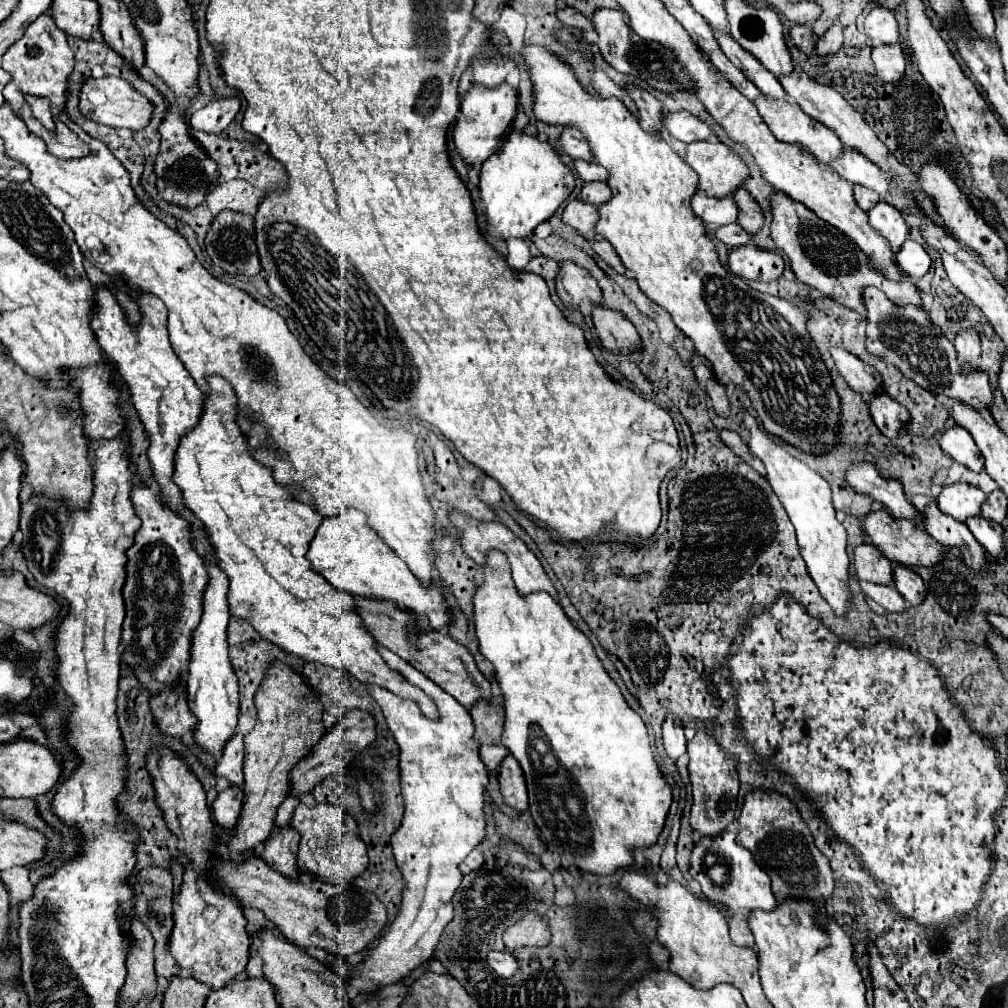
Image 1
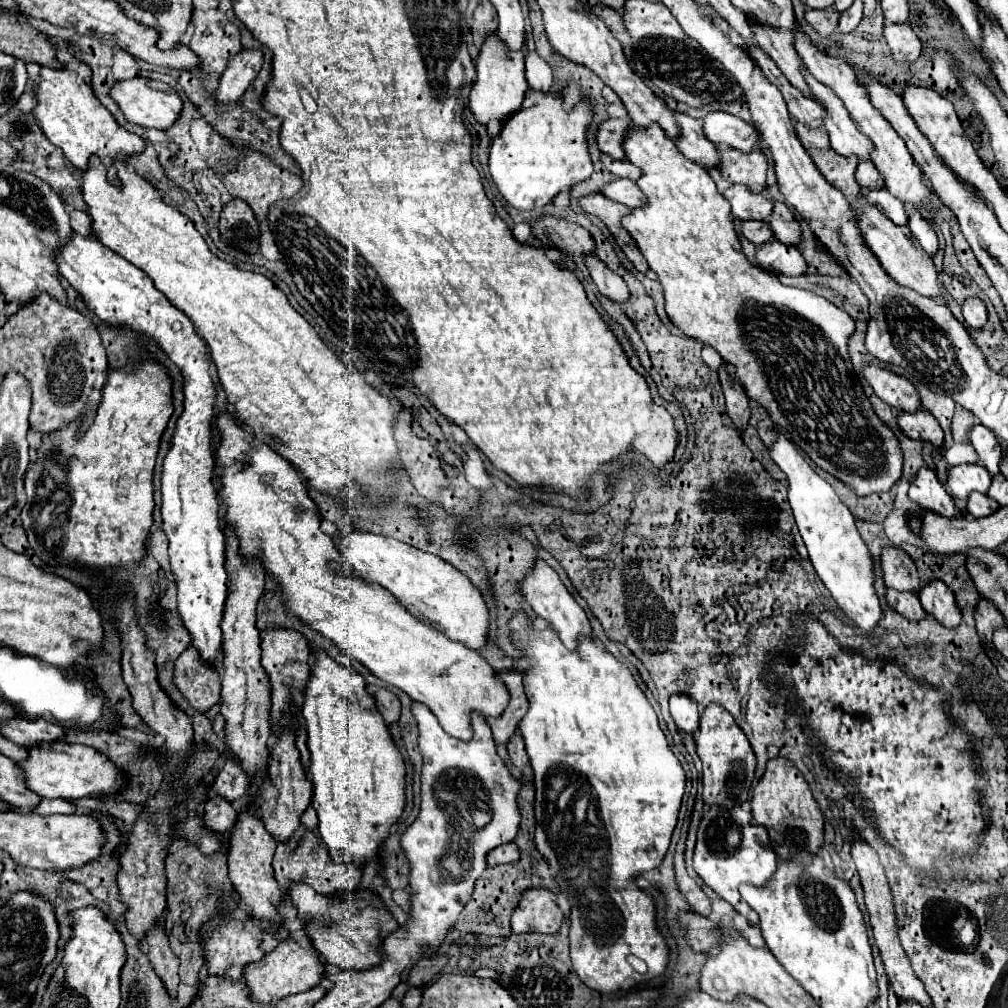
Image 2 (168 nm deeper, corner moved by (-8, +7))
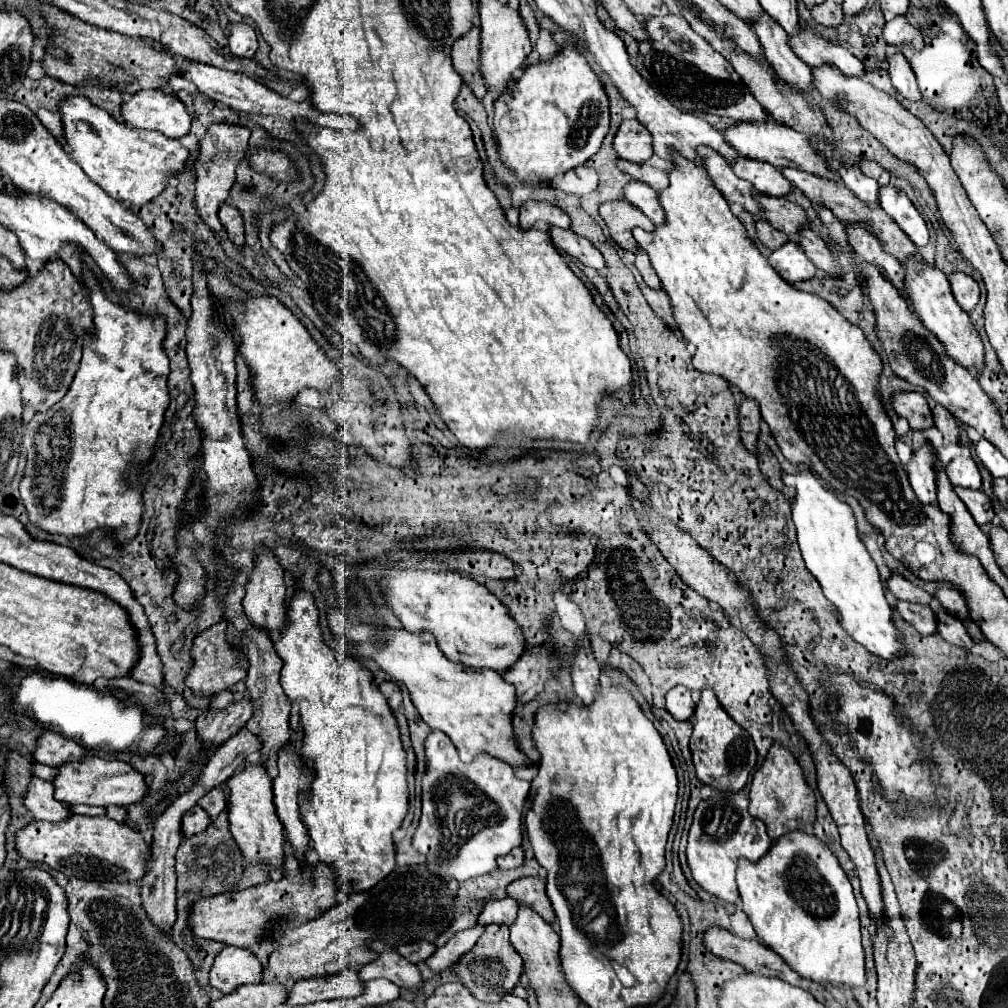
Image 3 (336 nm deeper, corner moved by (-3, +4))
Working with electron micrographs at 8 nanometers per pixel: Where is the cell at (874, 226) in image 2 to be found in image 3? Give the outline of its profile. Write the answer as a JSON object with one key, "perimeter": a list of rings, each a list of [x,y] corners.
{"perimeter":[[[908,258],[908,262],[902,268],[904,268],[902,294],[906,298],[908,308],[918,316],[918,320],[930,332],[934,332],[934,336],[938,336],[938,340],[942,340],[948,356],[952,356],[954,360],[958,360],[966,368],[976,366],[976,370],[982,370],[982,356],[984,356],[982,340],[972,330],[968,314],[962,312],[962,308],[958,308],[958,302],[952,296],[948,278],[938,268],[932,268],[932,266],[928,266],[916,258]]]}

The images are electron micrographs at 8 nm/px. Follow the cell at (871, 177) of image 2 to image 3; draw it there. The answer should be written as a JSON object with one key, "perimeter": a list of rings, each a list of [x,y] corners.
{"perimeter":[[[864,162],[864,164],[860,166],[860,170],[862,170],[866,176],[878,180],[880,186],[886,186],[886,184],[890,182],[890,174],[888,174],[882,166],[878,166],[878,164],[874,164],[874,162]]]}

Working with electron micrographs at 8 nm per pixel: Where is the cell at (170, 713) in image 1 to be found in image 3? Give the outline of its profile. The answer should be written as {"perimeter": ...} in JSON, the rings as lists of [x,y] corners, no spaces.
{"perimeter":[[[218,622],[212,628],[200,632],[192,642],[192,668],[188,670],[184,684],[198,696],[216,696],[222,690],[232,688],[236,682],[246,678],[248,672],[248,660],[236,660],[234,652],[226,648],[226,624]]]}

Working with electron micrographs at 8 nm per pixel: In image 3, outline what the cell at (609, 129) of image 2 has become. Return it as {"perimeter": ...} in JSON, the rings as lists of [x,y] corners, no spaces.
{"perimeter":[[[622,120],[612,144],[618,158],[628,162],[646,162],[652,156],[650,132],[646,132],[638,120]]]}

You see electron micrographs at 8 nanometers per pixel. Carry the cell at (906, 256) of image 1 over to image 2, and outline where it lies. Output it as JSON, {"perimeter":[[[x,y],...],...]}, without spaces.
{"perimeter":[[[911,209],[911,211],[909,211],[907,227],[911,229],[913,237],[921,243],[921,247],[923,247],[929,255],[935,255],[935,253],[937,253],[937,235],[935,235],[931,223],[925,221],[925,217],[923,217],[917,209]]]}

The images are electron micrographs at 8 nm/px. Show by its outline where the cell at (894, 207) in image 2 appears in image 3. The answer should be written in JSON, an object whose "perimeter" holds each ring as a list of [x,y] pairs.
{"perimeter":[[[846,166],[846,172],[842,172],[840,178],[846,184],[846,188],[854,192],[858,200],[862,200],[864,204],[878,204],[880,184],[874,178],[862,176],[858,166]]]}

